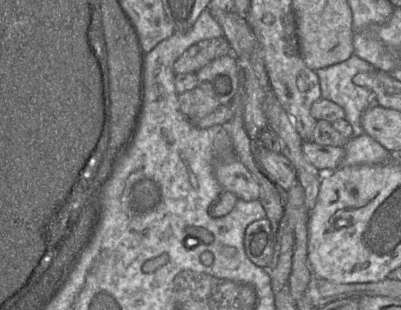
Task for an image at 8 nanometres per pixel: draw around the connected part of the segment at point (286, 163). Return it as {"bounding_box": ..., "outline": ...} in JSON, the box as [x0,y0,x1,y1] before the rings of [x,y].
{"bounding_box":[258,144,297,193],"outline":[[[258,144],[258,157],[275,184],[286,193],[297,181],[292,163],[281,153],[275,153]]]}

